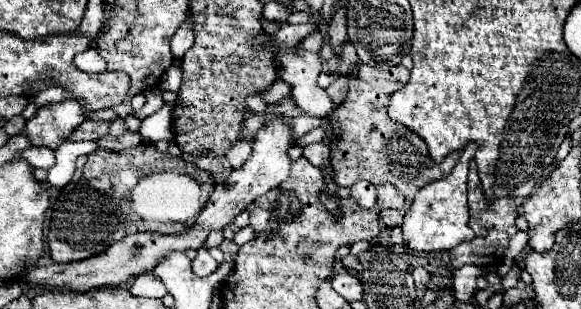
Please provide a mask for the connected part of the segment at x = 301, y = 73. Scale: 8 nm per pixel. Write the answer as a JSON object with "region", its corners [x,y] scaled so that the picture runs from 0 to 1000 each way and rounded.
{"region":[[[451,107],[451,113],[441,113],[434,126],[434,159],[437,165],[451,165],[451,159],[465,159],[468,165],[468,210],[475,223],[475,249],[499,269],[503,275],[503,314],[509,327],[509,340],[523,359],[523,366],[534,366],[540,379],[561,379],[575,359],[575,333],[571,320],[565,314],[565,301],[547,282],[544,256],[554,230],[554,191],[547,184],[547,172],[534,172],[534,165],[523,165],[520,152],[492,152],[485,159],[472,113],[461,113],[461,107]]]}

